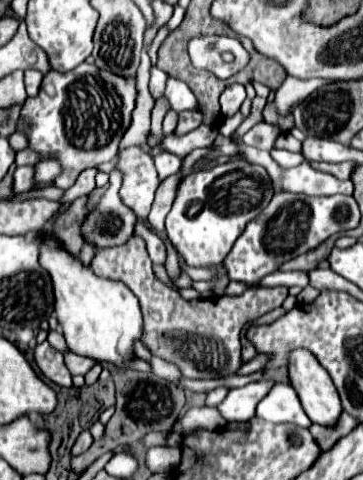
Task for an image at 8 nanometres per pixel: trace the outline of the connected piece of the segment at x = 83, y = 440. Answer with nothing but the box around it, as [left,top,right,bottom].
[72,431,92,455]

